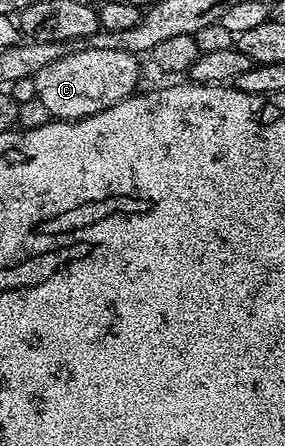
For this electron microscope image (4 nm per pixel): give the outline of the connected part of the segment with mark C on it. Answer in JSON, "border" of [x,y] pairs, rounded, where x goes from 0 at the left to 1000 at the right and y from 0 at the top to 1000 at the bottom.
{"border":[[[270,108],[256,121],[161,143],[119,168],[126,220],[161,233],[161,251],[196,269],[263,274],[270,265],[330,260],[481,209],[491,148],[481,123],[386,108]]]}

